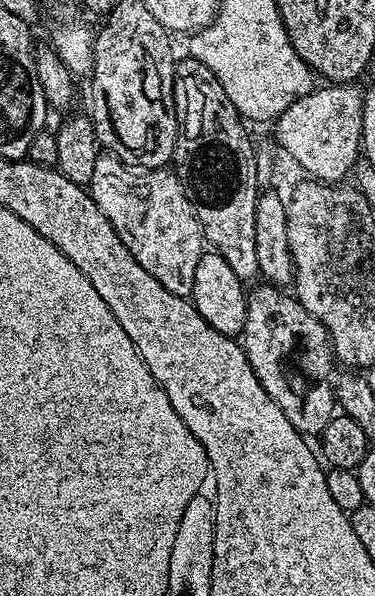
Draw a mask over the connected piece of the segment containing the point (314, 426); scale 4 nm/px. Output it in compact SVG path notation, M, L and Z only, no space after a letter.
M257 283L247 293L247 297L248 309L242 333L242 347L246 358L258 382L262 382L262 390L266 390L266 394L280 407L282 414L286 414L286 418L290 418L293 426L305 437L315 437L331 422L338 408L332 376L334 355L327 328L299 303L291 291L277 288L275 284Z

